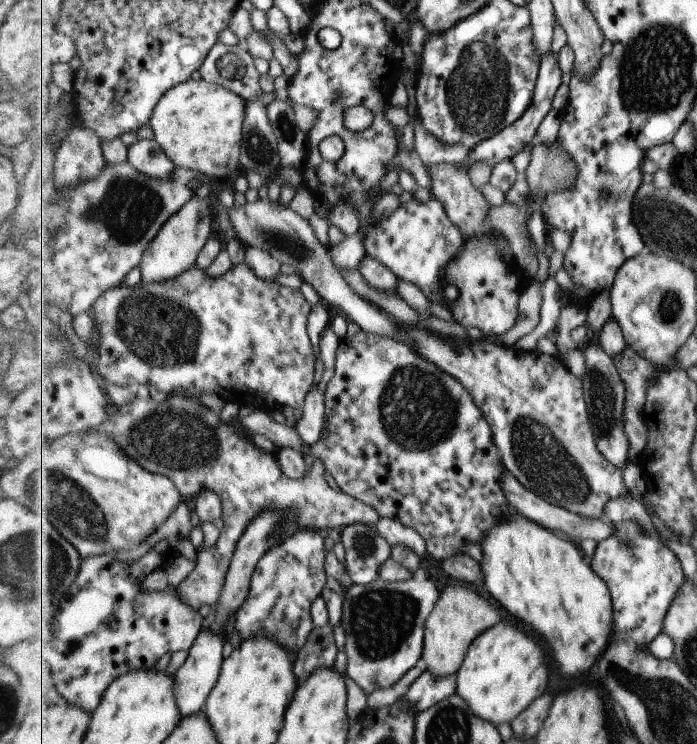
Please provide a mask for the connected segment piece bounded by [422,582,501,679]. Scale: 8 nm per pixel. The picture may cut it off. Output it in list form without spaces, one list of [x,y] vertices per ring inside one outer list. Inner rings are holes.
[[[459,583],[441,593],[434,612],[426,623],[423,661],[428,672],[437,679],[458,675],[471,644],[487,630],[501,623],[501,610],[485,600],[473,586]]]

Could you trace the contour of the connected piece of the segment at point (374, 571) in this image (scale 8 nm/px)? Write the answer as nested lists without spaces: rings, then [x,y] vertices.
[[[355,524],[340,532],[346,570],[354,583],[367,585],[380,579],[380,569],[392,557],[393,546],[379,535],[377,526]]]

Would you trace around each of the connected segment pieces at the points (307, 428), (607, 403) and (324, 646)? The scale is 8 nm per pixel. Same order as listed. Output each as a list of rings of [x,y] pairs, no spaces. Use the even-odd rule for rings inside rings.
[[[316,386],[308,392],[303,406],[303,416],[297,421],[295,428],[305,445],[311,448],[321,438],[321,430],[325,424],[326,396]]]
[[[596,337],[588,340],[588,346],[584,352],[586,358],[586,374],[583,376],[584,389],[586,392],[586,401],[589,402],[590,422],[593,426],[593,432],[597,438],[598,450],[613,464],[616,468],[624,468],[630,462],[629,452],[631,444],[625,431],[624,413],[626,410],[627,388],[622,377],[619,375],[617,366],[609,354],[604,352]]]
[[[329,624],[324,628],[315,627],[311,632],[307,645],[295,658],[294,674],[299,684],[305,683],[320,669],[335,666],[338,651],[333,631],[333,626]]]

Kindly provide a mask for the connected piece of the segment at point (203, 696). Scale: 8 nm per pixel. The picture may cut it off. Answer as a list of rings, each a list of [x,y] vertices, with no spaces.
[[[204,629],[198,636],[191,650],[188,651],[187,658],[179,670],[174,674],[175,678],[175,696],[178,697],[179,710],[182,716],[193,716],[199,714],[206,706],[209,695],[217,681],[219,680],[223,658],[223,648],[227,637],[224,633],[212,632],[211,629]]]

